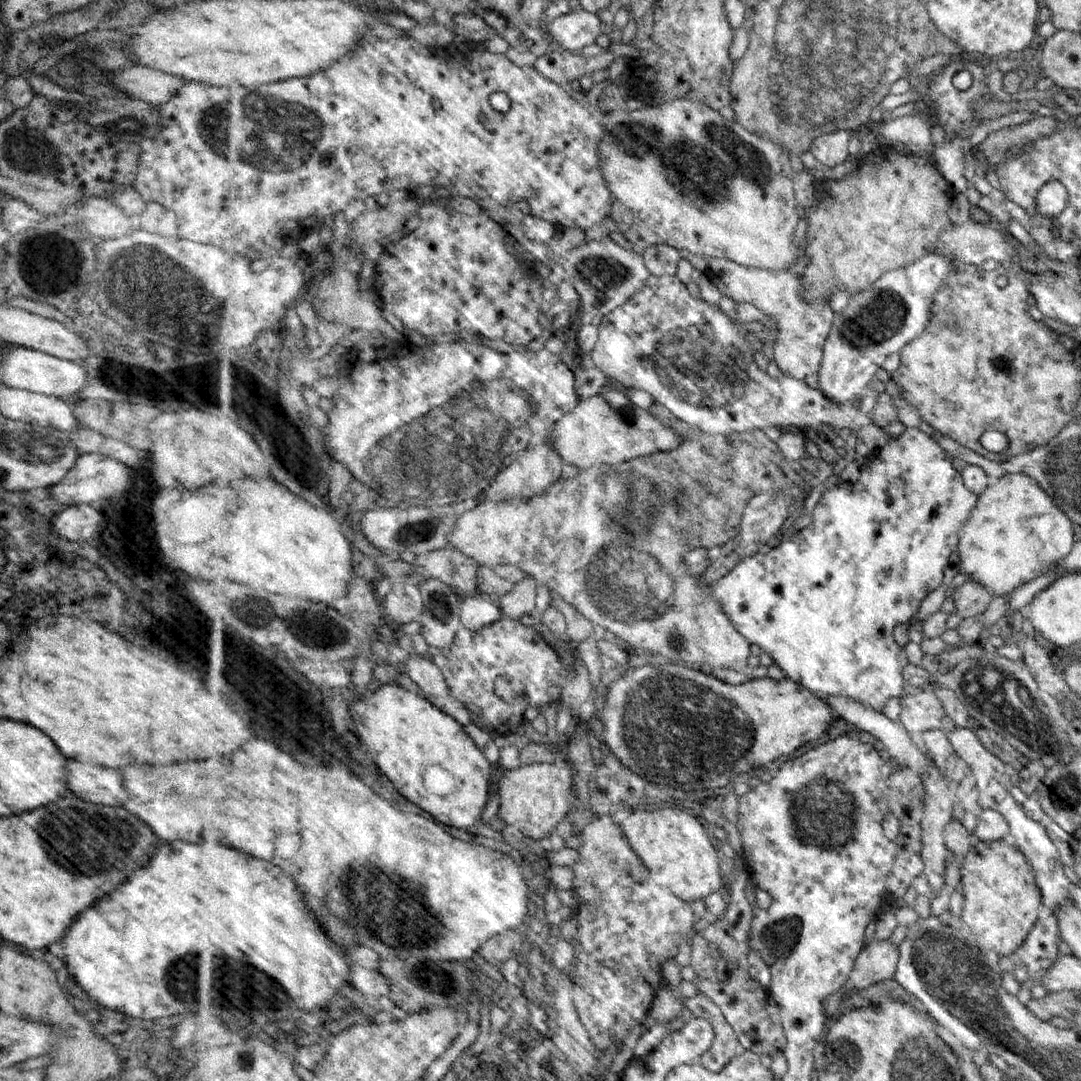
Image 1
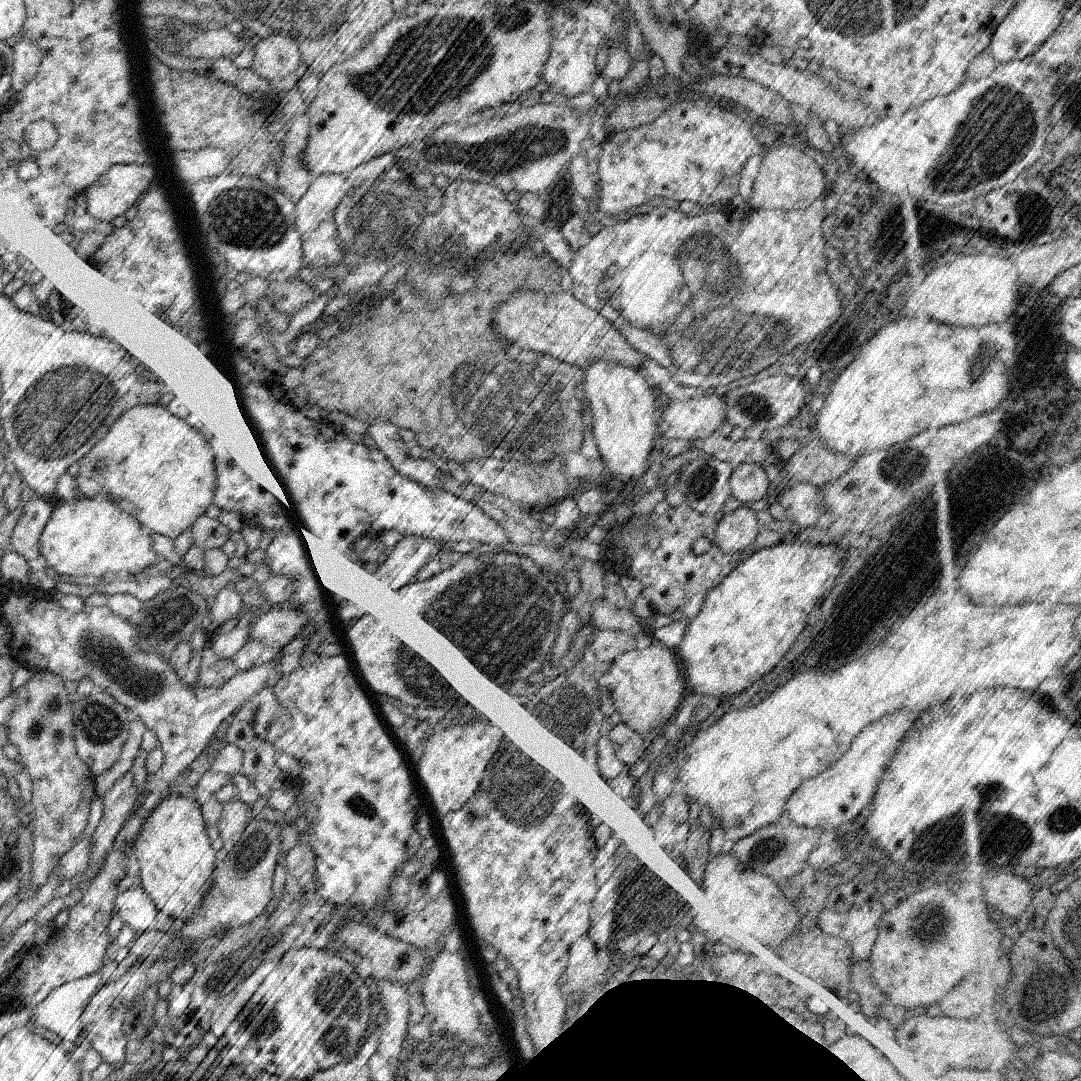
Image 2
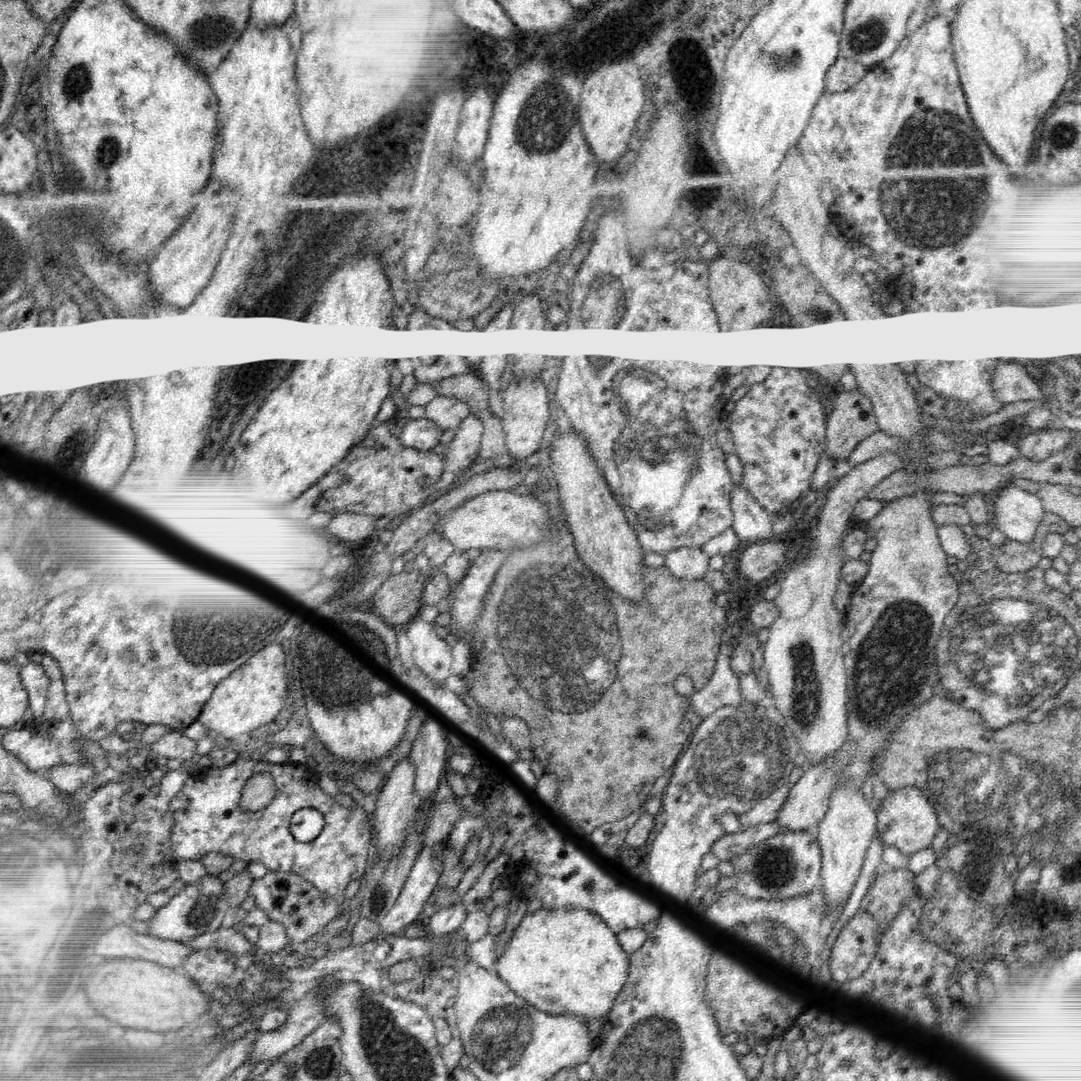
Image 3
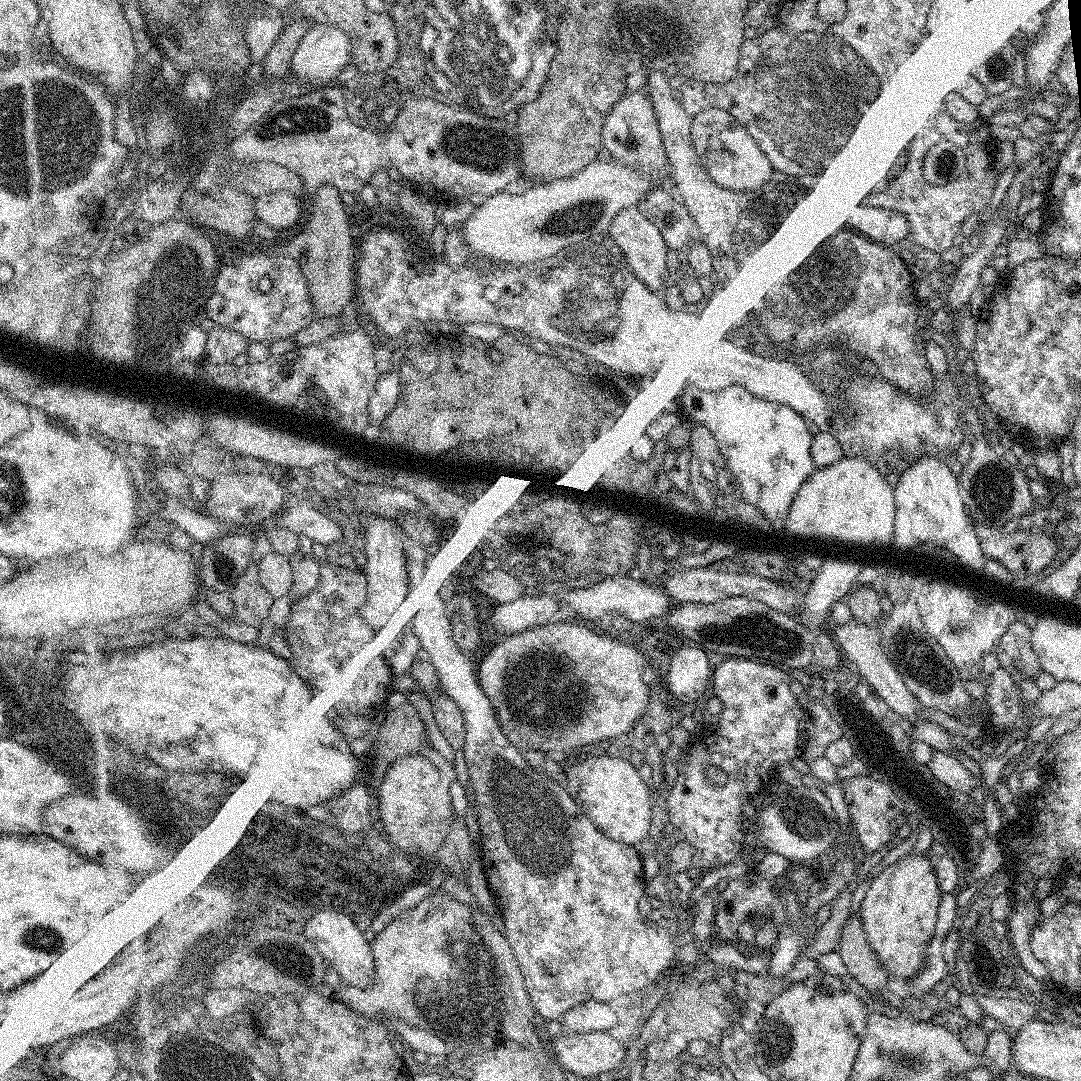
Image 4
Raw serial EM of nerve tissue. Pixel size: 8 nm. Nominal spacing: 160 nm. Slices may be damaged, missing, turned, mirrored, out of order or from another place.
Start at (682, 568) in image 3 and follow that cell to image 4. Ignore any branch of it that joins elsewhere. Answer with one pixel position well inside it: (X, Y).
(385, 395)

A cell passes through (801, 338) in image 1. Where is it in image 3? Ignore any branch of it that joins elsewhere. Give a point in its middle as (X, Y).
(765, 811)

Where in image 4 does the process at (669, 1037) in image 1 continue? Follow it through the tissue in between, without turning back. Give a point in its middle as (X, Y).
(593, 1017)

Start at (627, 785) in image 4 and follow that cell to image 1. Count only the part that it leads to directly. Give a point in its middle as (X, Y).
(674, 848)

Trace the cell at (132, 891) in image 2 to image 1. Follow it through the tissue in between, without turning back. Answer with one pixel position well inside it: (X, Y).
(1067, 973)

